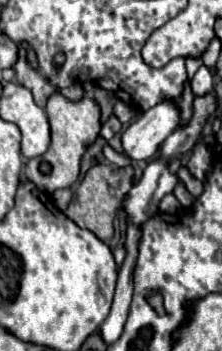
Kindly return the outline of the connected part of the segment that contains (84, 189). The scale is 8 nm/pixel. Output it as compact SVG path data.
M97 163L93 165L83 181L79 183L77 191L73 193L73 201L67 207L65 215L75 221L79 227L89 229L91 233L95 233L101 241L109 241L113 237L113 219L115 213L123 201L123 197L127 195L127 191L133 187L133 167L117 167L111 163Z

